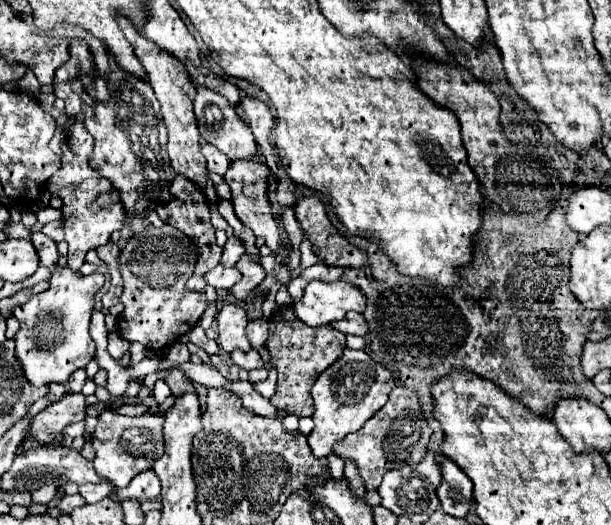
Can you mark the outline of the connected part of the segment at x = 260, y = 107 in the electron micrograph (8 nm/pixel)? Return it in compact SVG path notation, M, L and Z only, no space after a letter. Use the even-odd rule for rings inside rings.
M244 96L234 108L248 122L248 126L252 128L260 152L268 160L270 154L272 154L270 132L274 128L274 116L272 116L270 108L260 98L254 98L254 96Z

